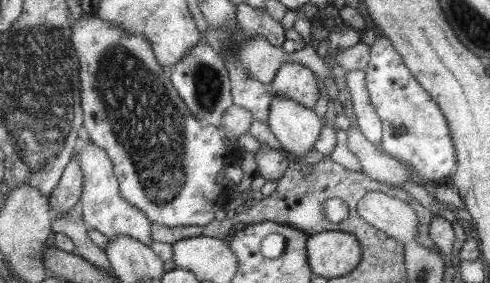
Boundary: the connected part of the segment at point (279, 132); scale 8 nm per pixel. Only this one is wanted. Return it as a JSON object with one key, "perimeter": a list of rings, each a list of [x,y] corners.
{"perimeter":[[[275,94],[270,97],[269,105],[266,125],[279,142],[281,150],[292,156],[304,156],[314,150],[322,124],[313,109]]]}

